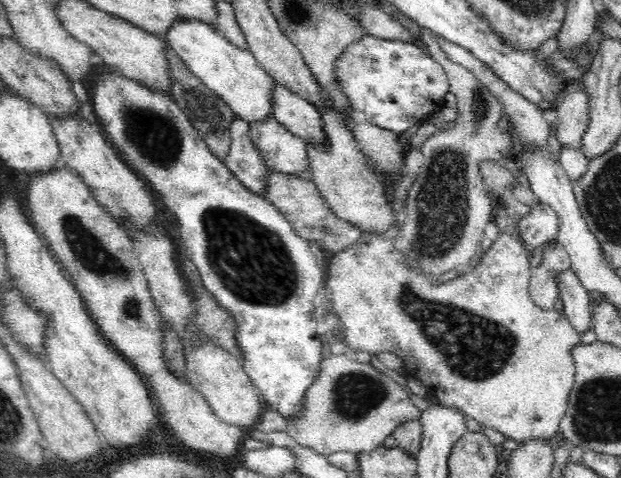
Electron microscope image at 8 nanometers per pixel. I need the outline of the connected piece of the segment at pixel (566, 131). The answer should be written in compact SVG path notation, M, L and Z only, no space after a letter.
M581 78L570 80L570 86L555 102L556 111L553 113L558 124L557 138L561 144L565 144L576 150L582 149L583 136L588 128L590 120L590 101Z

